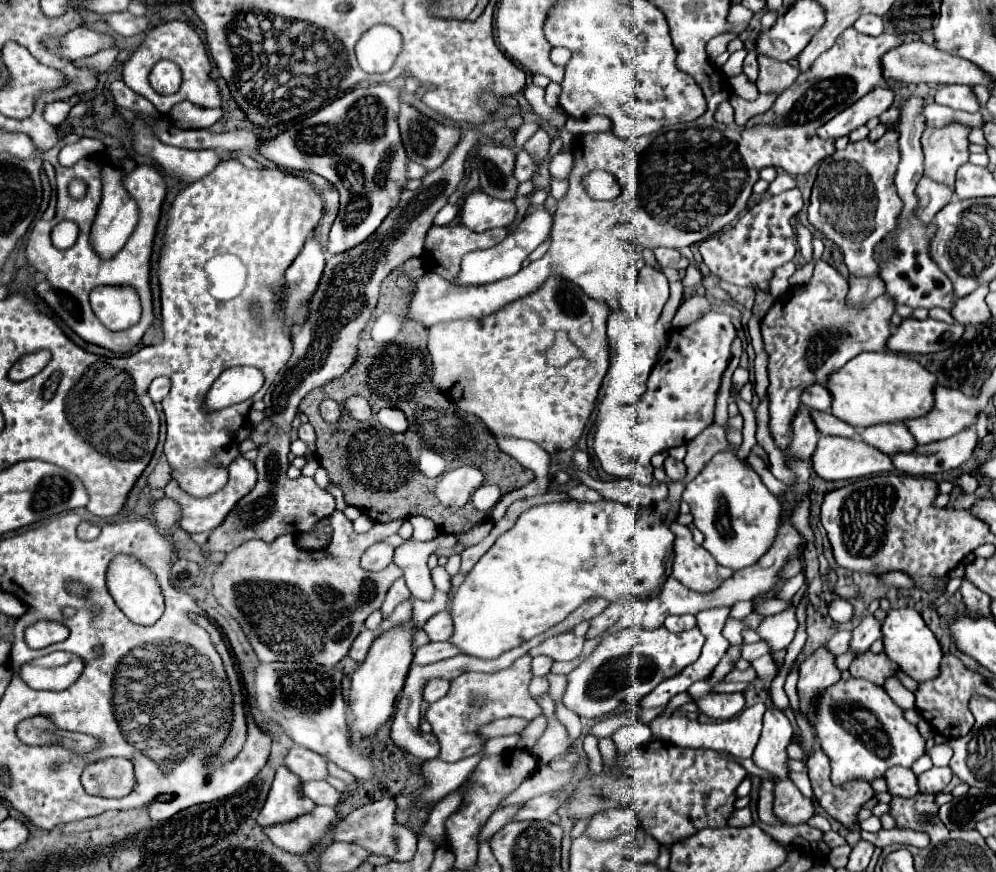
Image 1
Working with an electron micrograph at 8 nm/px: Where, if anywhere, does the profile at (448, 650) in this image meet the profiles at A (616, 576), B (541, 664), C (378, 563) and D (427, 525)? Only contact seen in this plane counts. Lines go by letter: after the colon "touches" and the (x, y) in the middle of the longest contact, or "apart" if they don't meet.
A: touches (456, 646)
B: apart
C: apart
D: apart

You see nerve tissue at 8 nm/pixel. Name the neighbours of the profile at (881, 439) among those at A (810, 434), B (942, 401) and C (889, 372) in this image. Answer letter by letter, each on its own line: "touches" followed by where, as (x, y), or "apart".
A: apart
B: touches (910, 432)
C: touches (881, 422)

